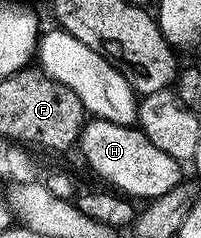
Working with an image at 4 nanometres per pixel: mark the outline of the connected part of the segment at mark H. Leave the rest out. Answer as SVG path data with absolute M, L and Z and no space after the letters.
M90 118L82 128L77 147L99 176L111 181L119 193L137 201L150 201L162 197L183 180L182 164L158 148L143 145L142 134L134 126Z

